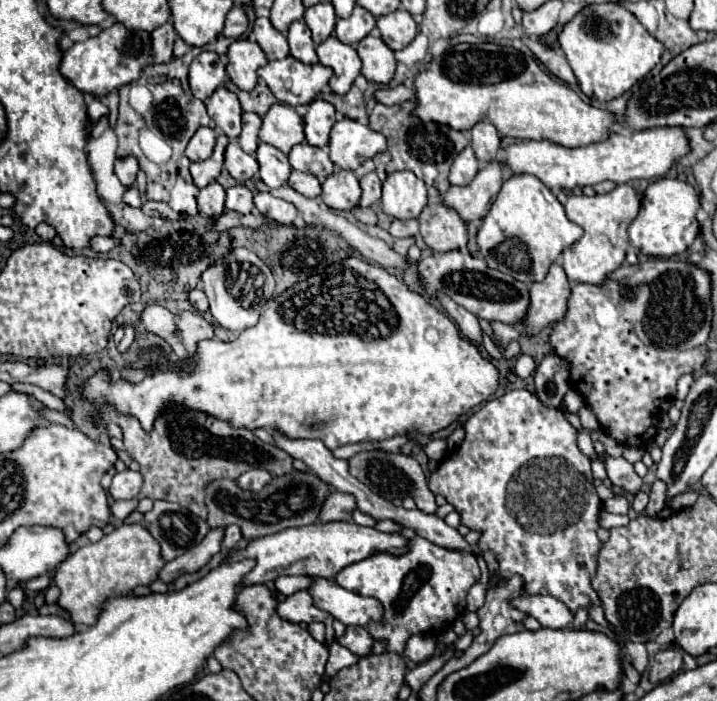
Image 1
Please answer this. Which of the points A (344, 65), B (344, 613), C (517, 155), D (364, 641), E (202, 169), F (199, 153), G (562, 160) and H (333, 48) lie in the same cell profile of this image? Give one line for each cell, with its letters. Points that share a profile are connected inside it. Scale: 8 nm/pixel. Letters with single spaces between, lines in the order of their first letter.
A H
B
C G
D
E
F

